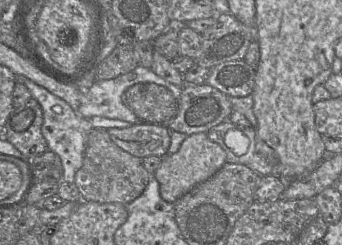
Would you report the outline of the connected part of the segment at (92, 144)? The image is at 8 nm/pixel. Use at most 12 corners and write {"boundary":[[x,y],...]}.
{"boundary":[[107,129],[86,137],[82,201],[127,205],[152,176]]}

